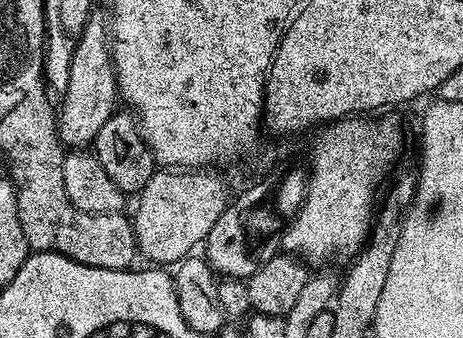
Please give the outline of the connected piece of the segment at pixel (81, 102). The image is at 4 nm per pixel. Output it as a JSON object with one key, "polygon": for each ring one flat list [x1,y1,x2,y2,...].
{"polygon":[[92,16,89,24,75,39,75,51,67,66,67,91,63,103,57,106,59,141,67,148,87,148,94,143,97,132,101,132,105,120,116,113,117,87,115,85,115,63,111,60,111,36,106,17]]}

